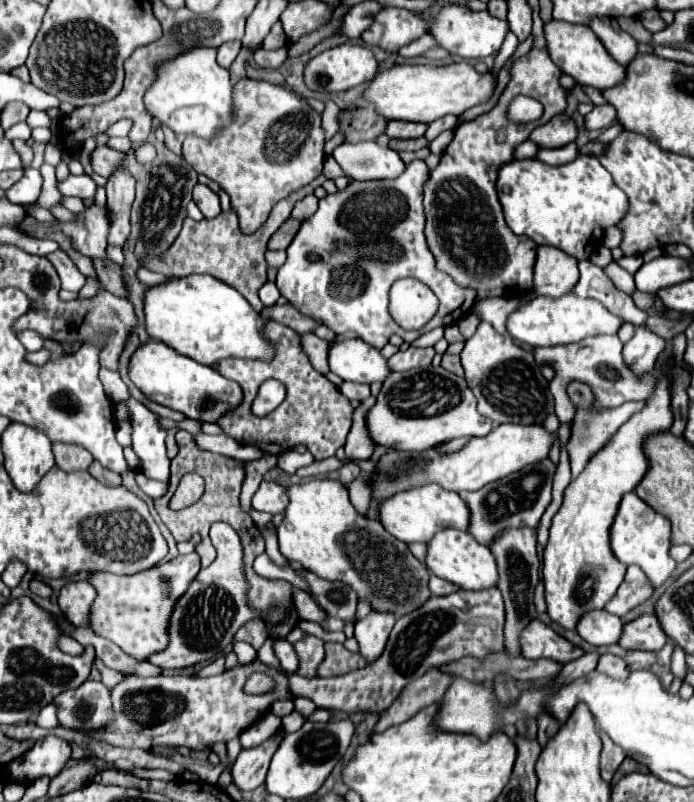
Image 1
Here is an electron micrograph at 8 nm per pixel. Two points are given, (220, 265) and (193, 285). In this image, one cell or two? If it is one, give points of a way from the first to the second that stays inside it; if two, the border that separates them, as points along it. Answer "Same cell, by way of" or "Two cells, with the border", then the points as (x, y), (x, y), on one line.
Two cells, with the border (170, 278), (188, 277), (192, 274), (213, 276), (216, 280), (221, 280), (224, 284), (228, 284), (228, 286), (238, 290), (254, 309)

